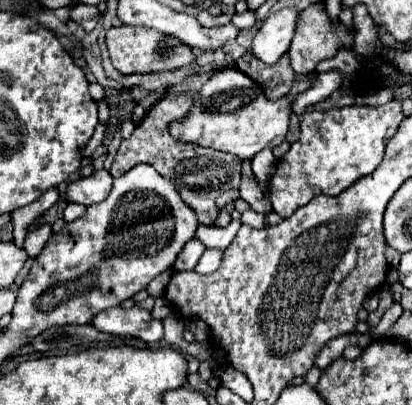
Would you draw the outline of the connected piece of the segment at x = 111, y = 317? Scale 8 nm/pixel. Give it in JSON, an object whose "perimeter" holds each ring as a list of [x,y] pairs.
{"perimeter":[[[110,307],[102,313],[98,313],[92,321],[100,331],[112,333],[112,335],[132,335],[146,343],[160,341],[164,335],[162,321],[154,319],[146,309],[132,307]]]}

